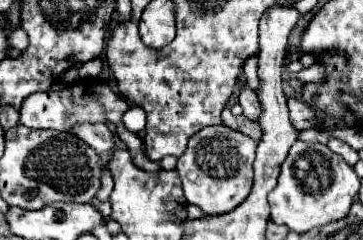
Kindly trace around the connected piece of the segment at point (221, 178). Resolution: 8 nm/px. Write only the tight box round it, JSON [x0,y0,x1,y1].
[178,125,256,215]

